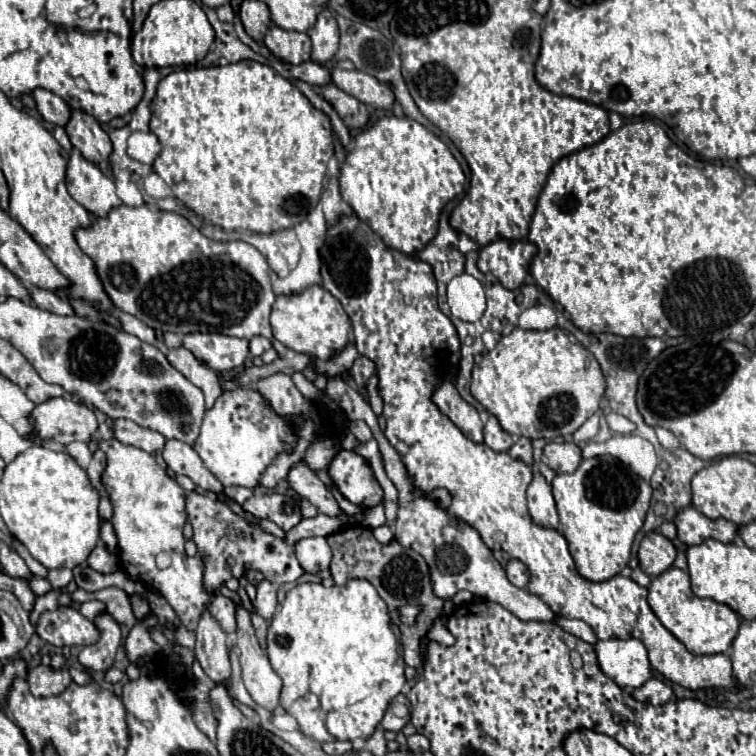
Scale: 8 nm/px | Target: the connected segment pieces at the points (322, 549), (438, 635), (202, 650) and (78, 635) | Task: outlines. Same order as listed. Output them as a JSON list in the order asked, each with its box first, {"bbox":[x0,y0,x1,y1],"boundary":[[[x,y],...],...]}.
[{"bbox":[294,537,332,573],"boundary":[[[326,537],[300,539],[296,543],[294,551],[296,551],[300,567],[306,573],[320,573],[320,571],[328,569],[330,561],[332,561],[332,551],[330,551],[330,545],[326,543]]]},{"bbox":[428,617,454,645],"boundary":[[[438,617],[432,625],[432,629],[428,631],[428,639],[436,641],[440,645],[452,645],[454,643],[454,635],[446,629],[446,617]]]},{"bbox":[194,611,230,685],"boundary":[[[204,611],[198,621],[194,651],[196,651],[196,661],[200,663],[204,673],[214,683],[220,685],[230,679],[230,659],[228,659],[226,635],[208,611]]]},{"bbox":[36,607,100,647],"boundary":[[[58,607],[56,611],[42,613],[36,625],[36,633],[56,647],[84,647],[96,643],[100,637],[96,625],[80,615],[74,607]]]}]

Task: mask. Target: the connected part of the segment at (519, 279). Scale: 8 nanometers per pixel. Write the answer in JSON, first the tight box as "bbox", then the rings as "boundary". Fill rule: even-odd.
{"bbox":[478,239,538,289],"boundary":[[[498,239],[480,247],[478,269],[492,273],[506,289],[518,289],[530,271],[536,251],[538,247],[530,241]]]}

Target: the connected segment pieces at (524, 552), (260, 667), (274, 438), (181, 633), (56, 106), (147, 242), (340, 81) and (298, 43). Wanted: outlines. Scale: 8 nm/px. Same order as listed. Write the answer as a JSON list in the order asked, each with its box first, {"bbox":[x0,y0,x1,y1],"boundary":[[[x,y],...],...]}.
[{"bbox":[322,215,738,691],"boundary":[[[356,215],[342,217],[338,225],[328,229],[326,243],[322,247],[322,287],[328,289],[344,307],[348,317],[354,325],[354,341],[360,351],[360,355],[366,355],[372,359],[378,367],[378,391],[384,399],[384,415],[386,415],[386,429],[384,435],[390,441],[394,449],[400,451],[402,461],[408,469],[408,473],[414,477],[414,483],[422,491],[434,491],[438,487],[444,487],[452,495],[452,505],[448,511],[472,525],[482,541],[490,549],[504,549],[512,559],[520,559],[528,571],[530,581],[526,585],[528,593],[540,597],[556,617],[568,617],[568,619],[582,619],[586,621],[598,639],[640,639],[644,647],[648,649],[648,659],[652,669],[656,669],[664,679],[678,683],[686,689],[728,689],[738,691],[738,683],[732,675],[732,661],[724,653],[716,655],[692,655],[652,613],[646,595],[648,589],[640,587],[636,581],[614,575],[608,581],[588,581],[582,579],[582,575],[576,571],[572,555],[568,553],[568,543],[562,533],[554,529],[546,529],[540,525],[534,525],[528,507],[526,507],[526,489],[532,481],[532,467],[522,463],[520,459],[512,459],[506,451],[496,453],[486,443],[474,443],[470,441],[444,413],[438,411],[438,407],[432,403],[432,393],[438,383],[448,377],[450,371],[454,371],[460,363],[460,339],[452,325],[452,321],[438,309],[436,303],[436,279],[432,275],[430,265],[400,253],[396,249],[390,249],[384,245],[384,241],[368,227],[368,223],[360,221]]]},{"bbox":[218,583,282,711],"boundary":[[[224,583],[218,587],[218,593],[232,599],[236,603],[236,623],[238,623],[238,629],[236,629],[236,635],[238,635],[238,649],[240,649],[240,665],[242,665],[242,679],[244,679],[244,685],[250,693],[250,697],[264,709],[268,711],[274,711],[278,705],[280,705],[280,689],[282,689],[282,679],[274,673],[268,657],[266,657],[266,651],[260,649],[258,645],[258,639],[254,635],[254,627],[252,627],[252,621],[250,621],[250,613],[242,607],[240,603],[240,597],[236,591],[230,591]]]},{"bbox":[194,387,298,489],"boundary":[[[238,387],[234,391],[224,391],[212,409],[206,411],[194,451],[224,487],[242,485],[256,489],[270,463],[282,451],[292,453],[296,443],[298,425],[294,415],[280,417],[256,389]]]},{"bbox":[174,627,194,647],"boundary":[[[178,627],[178,629],[174,629],[174,633],[176,633],[176,641],[178,641],[180,645],[194,647],[194,633],[192,633],[192,631],[188,631],[186,627]]]},{"bbox":[32,89,70,127],"boundary":[[[34,89],[32,91],[32,97],[36,101],[36,109],[38,113],[52,125],[60,125],[64,127],[68,123],[68,117],[70,117],[70,107],[66,105],[64,99],[60,99],[58,95],[54,95],[52,91],[48,89]]]},{"bbox":[76,205,286,355],"boundary":[[[120,205],[110,211],[104,219],[94,219],[94,225],[88,229],[76,231],[76,241],[80,249],[92,257],[96,271],[102,279],[102,285],[116,305],[118,311],[130,313],[152,329],[172,331],[176,335],[188,335],[190,331],[202,333],[220,333],[230,337],[252,339],[254,335],[268,337],[278,353],[286,355],[286,347],[272,337],[270,329],[270,309],[276,299],[270,287],[270,267],[264,255],[244,241],[232,241],[232,255],[228,245],[204,237],[186,217],[168,211],[156,211],[142,207]]]},{"bbox":[332,67,396,111],"boundary":[[[334,67],[332,69],[332,83],[338,89],[346,91],[348,95],[360,99],[362,103],[372,105],[374,109],[388,111],[396,103],[394,91],[388,83],[382,83],[376,77],[372,77],[368,73],[362,73],[362,71],[356,71],[356,69],[346,71],[346,69]]]},{"bbox":[264,27,310,65],"boundary":[[[270,27],[270,31],[264,37],[264,45],[282,61],[290,65],[300,65],[304,61],[310,61],[310,37],[308,33],[298,31],[286,31],[282,27]]]}]

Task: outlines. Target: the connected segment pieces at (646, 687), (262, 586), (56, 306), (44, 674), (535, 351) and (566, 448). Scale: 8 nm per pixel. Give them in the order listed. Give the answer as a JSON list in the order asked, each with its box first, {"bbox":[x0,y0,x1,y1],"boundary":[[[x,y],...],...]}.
[{"bbox":[632,677,674,705],"boundary":[[[652,677],[652,679],[648,679],[642,687],[634,689],[634,691],[632,691],[632,697],[638,699],[638,701],[642,701],[642,703],[662,705],[662,703],[670,701],[670,699],[674,697],[674,693],[672,693],[672,689],[670,689],[664,681]]]},{"bbox":[254,579,278,621],"boundary":[[[266,579],[262,583],[258,583],[256,585],[256,601],[254,601],[254,605],[256,605],[256,611],[266,621],[270,621],[274,611],[276,611],[276,605],[278,605],[278,601],[276,601],[276,585],[266,581]]]},{"bbox":[28,287,74,315],"boundary":[[[28,287],[28,293],[30,293],[32,303],[40,309],[46,309],[46,311],[52,311],[58,315],[74,315],[72,305],[68,301],[56,297],[52,291],[46,291],[40,287]]]},{"bbox":[28,665,72,697],"boundary":[[[38,665],[38,667],[30,669],[30,673],[28,673],[28,685],[30,685],[30,693],[34,697],[52,697],[52,695],[58,695],[70,683],[72,683],[72,677],[70,677],[70,673],[68,673],[66,667],[54,671],[50,667]]]},{"bbox":[470,327,606,439],"boundary":[[[516,327],[510,335],[504,335],[492,351],[486,351],[478,357],[472,369],[470,391],[488,413],[498,417],[502,429],[510,435],[528,439],[570,439],[572,433],[600,409],[600,399],[606,391],[606,379],[596,357],[580,343],[572,343],[560,327],[552,327],[548,331],[526,331]]]},{"bbox":[544,443,582,473],"boundary":[[[548,443],[544,447],[544,459],[556,473],[574,473],[582,461],[582,453],[576,443]]]}]

